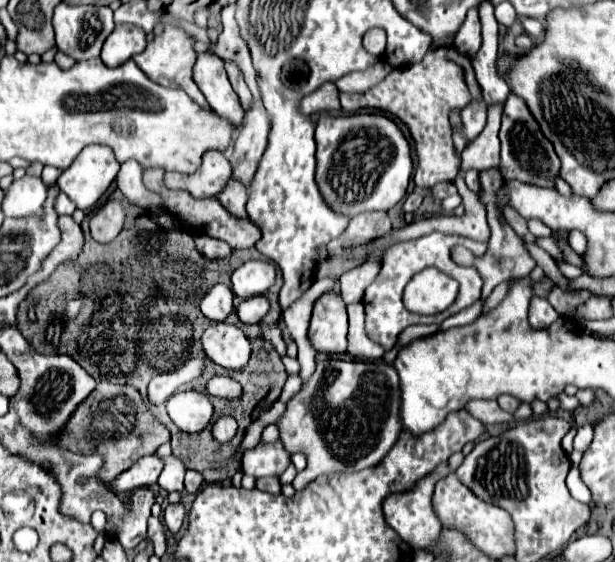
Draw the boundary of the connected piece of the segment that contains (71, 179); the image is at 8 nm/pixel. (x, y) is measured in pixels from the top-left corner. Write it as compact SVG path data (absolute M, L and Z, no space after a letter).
M86 146L58 178L58 188L80 210L90 210L116 178L120 164L108 146Z

